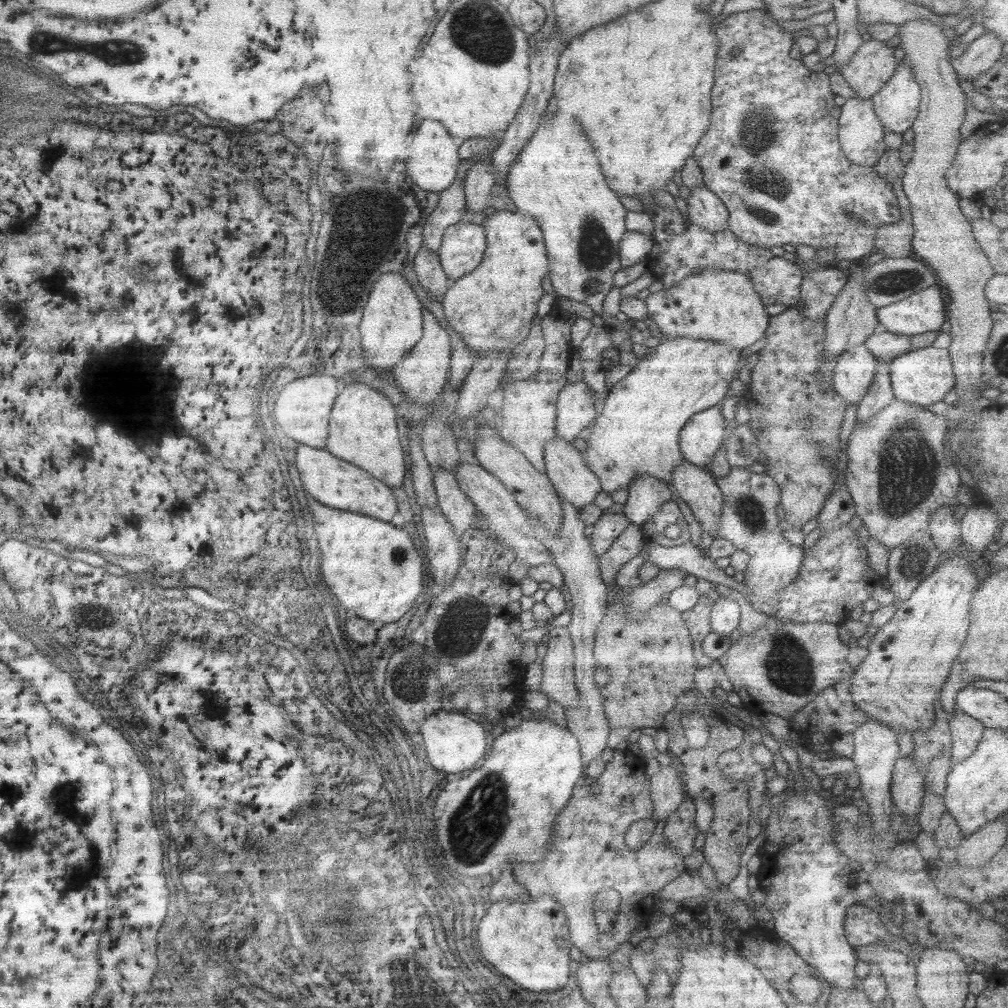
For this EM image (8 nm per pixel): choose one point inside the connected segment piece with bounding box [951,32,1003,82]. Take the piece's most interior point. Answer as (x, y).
(982, 52)

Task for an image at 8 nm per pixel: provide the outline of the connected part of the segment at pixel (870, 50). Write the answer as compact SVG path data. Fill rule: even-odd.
M877 39L863 41L839 74L858 99L870 99L893 74L896 67L893 48Z

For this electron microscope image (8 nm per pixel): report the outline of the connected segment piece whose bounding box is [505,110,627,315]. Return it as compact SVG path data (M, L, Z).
M556 110L548 116L545 112L541 113L533 135L507 169L505 185L515 210L529 215L538 224L547 255L548 275L556 296L583 302L595 315L600 315L601 302L613 286L613 273L621 269L617 247L621 235L627 231L624 224L626 210L604 181L595 152L579 124L563 111Z

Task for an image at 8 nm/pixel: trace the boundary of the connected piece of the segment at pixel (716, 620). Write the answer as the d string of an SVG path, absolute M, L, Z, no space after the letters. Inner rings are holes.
M723 595L714 599L709 611L709 622L710 632L733 637L739 622L739 606L735 599Z

